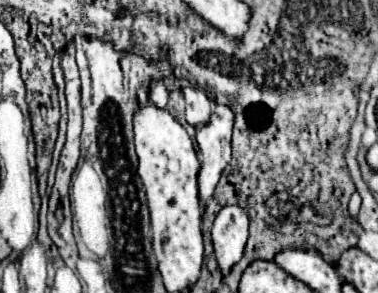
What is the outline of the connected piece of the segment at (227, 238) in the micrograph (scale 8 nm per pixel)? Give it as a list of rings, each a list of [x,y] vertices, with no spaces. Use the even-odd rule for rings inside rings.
[[[236,205],[224,207],[212,227],[212,241],[218,267],[222,275],[228,275],[232,267],[242,259],[248,241],[248,215]]]

